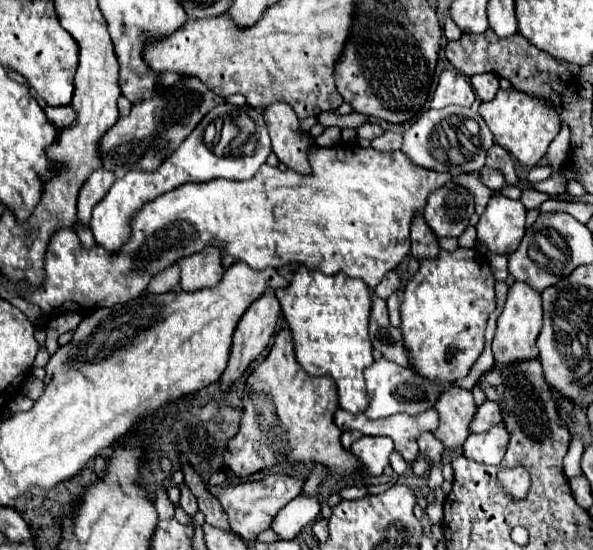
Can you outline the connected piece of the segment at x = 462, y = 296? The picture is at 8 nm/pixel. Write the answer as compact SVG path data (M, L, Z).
M458 248L452 254L442 250L436 260L422 260L420 270L406 284L402 300L400 330L406 342L406 350L410 352L412 370L418 372L418 376L426 376L426 380L438 380L438 386L442 386L442 390L448 390L454 380L464 378L482 354L486 320L494 312L494 308L494 276L484 254L470 248Z

